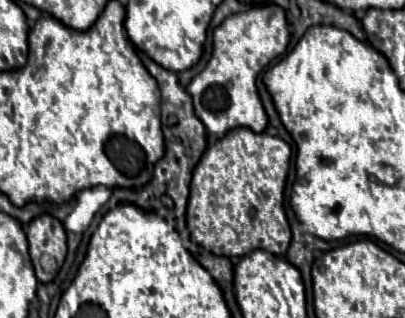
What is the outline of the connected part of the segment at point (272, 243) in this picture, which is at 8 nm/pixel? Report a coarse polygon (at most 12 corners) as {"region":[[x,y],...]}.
{"region":[[239,127],[207,147],[186,223],[205,251],[285,255],[291,147]]}

